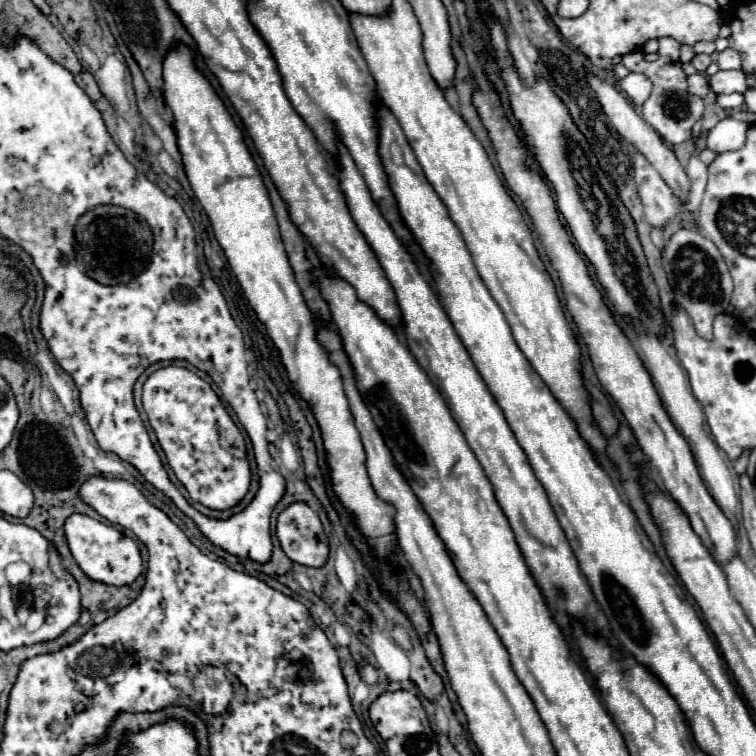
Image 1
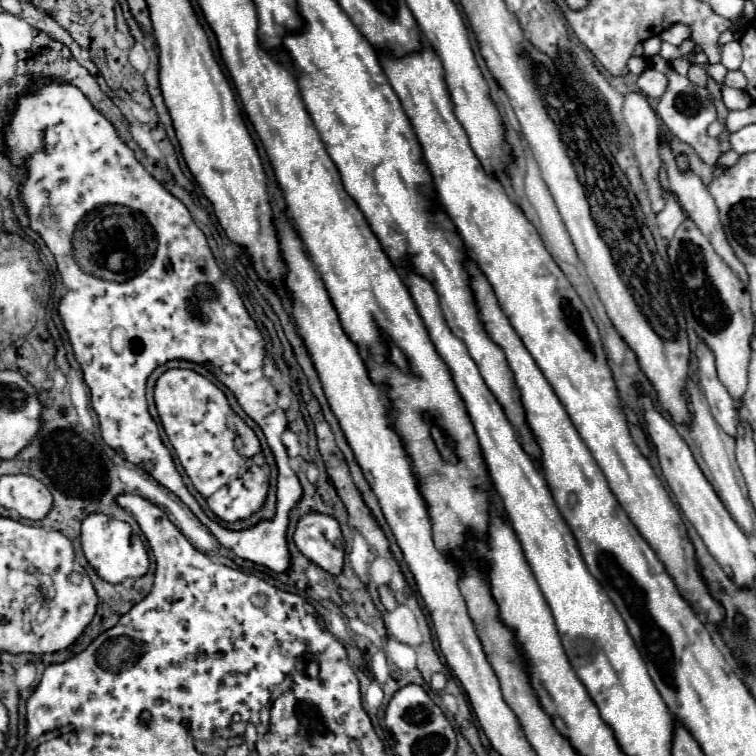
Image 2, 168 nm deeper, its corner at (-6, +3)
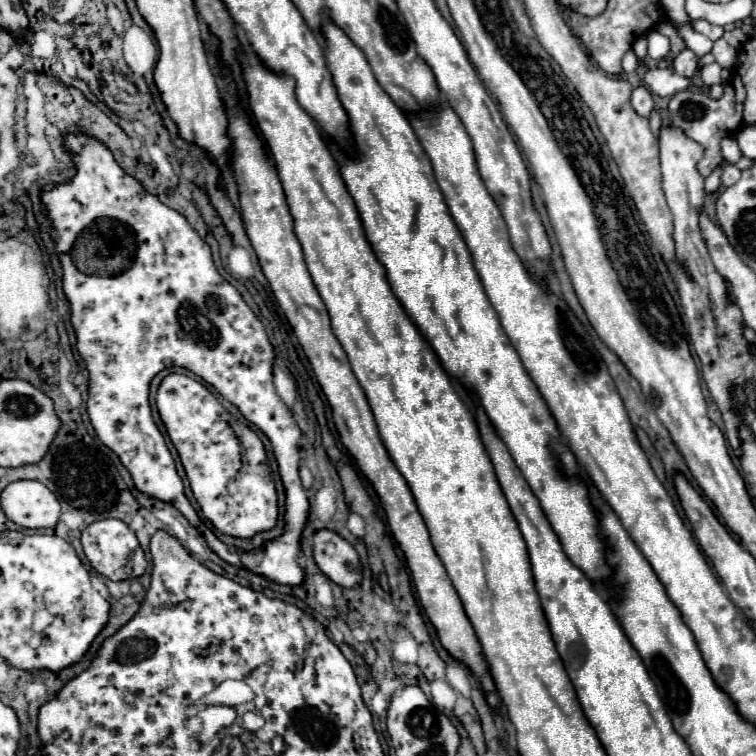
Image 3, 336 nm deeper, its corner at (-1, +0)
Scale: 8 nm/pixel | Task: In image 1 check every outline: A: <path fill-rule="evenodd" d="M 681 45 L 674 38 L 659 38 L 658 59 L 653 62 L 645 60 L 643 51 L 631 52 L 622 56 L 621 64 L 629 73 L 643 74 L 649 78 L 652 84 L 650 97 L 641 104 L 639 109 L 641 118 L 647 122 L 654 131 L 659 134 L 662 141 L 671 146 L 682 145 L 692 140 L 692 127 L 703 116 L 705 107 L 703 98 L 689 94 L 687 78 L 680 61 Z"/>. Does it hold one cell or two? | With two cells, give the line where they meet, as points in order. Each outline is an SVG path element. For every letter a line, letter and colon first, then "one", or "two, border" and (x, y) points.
A: one

